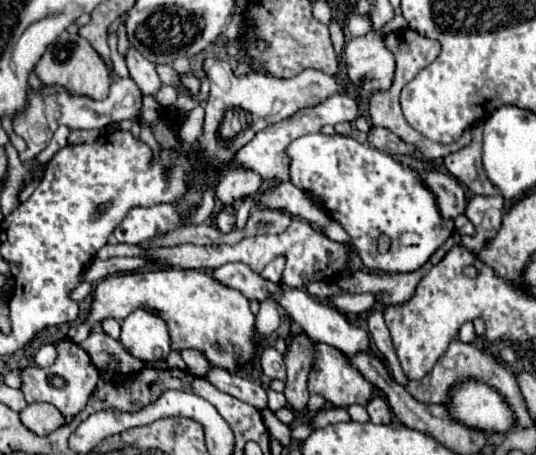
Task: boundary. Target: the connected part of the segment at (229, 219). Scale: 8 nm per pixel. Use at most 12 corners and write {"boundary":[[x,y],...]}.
{"boundary":[[222,210],[216,216],[216,226],[228,232],[236,224],[232,210]]}

